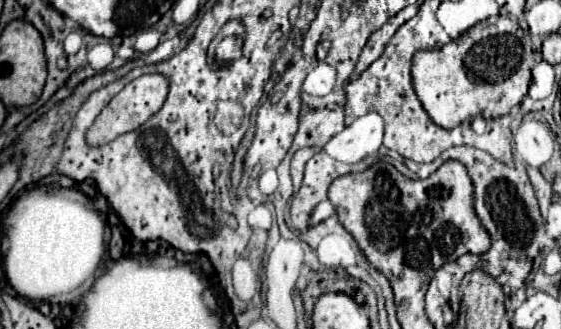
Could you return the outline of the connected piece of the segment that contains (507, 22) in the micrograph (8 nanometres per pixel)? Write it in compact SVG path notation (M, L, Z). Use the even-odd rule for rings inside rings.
M489 17L471 29L467 29L463 35L453 39L451 43L443 45L441 49L429 49L429 51L417 51L413 55L413 87L415 93L433 119L433 123L441 127L457 127L459 123L483 117L483 119L497 119L501 115L507 115L513 105L521 103L521 99L527 95L529 83L531 83L531 67L533 67L533 49L531 41L523 35L517 21L509 17Z

